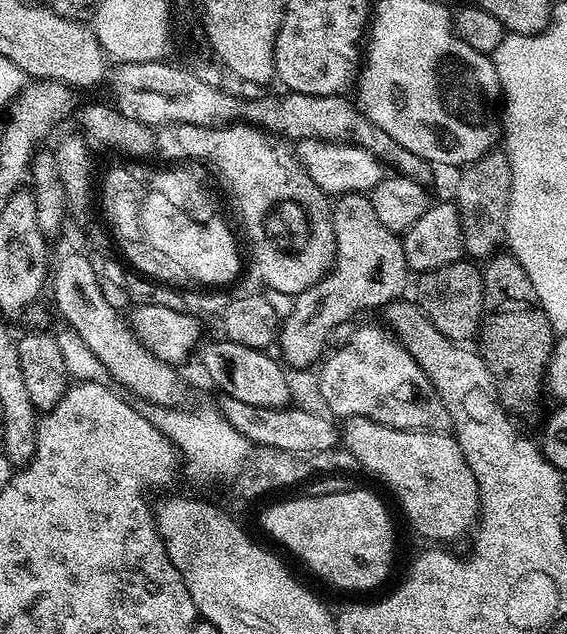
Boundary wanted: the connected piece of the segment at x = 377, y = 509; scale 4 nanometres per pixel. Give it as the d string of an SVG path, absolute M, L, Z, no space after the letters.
M357 488L324 498L282 498L279 504L270 504L263 510L262 528L328 583L338 588L378 588L394 564L394 524L390 521L389 510L376 493Z

